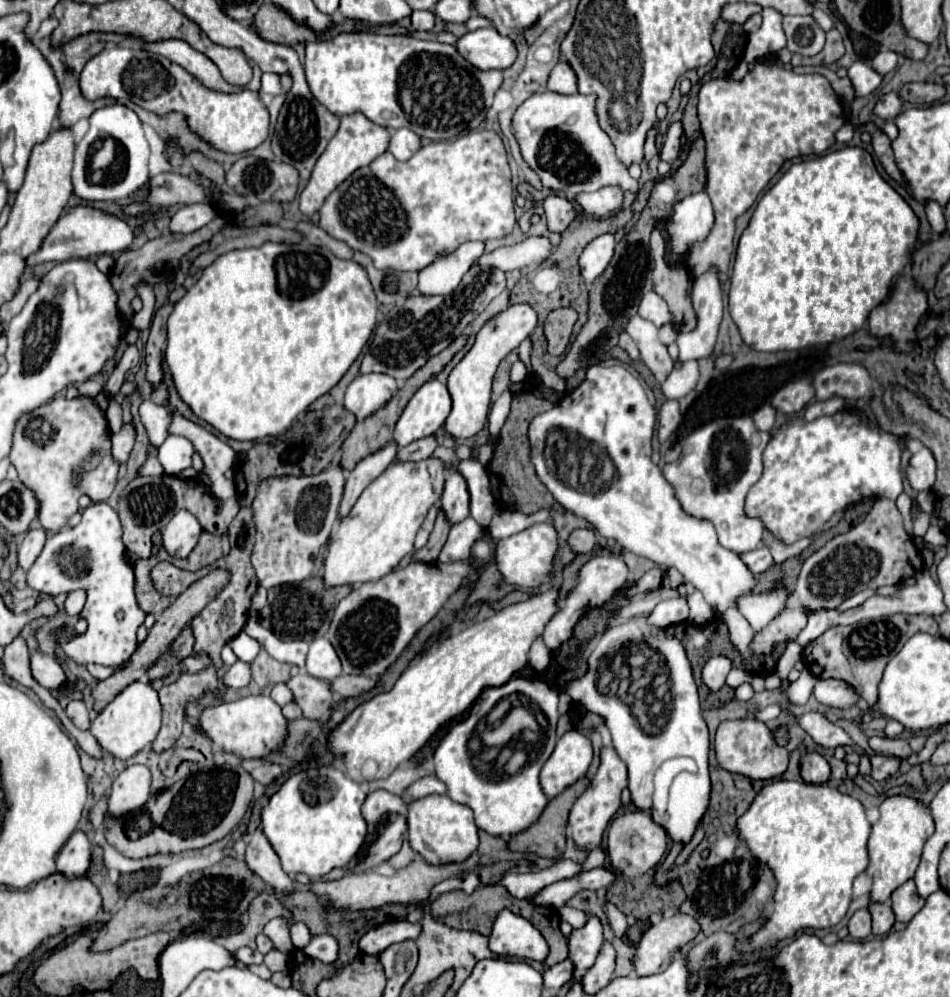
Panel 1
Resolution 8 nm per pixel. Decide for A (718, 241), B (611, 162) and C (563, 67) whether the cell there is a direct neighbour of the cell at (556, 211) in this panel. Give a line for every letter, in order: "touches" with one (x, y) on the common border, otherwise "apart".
A: apart
B: touches (563, 196)
C: apart

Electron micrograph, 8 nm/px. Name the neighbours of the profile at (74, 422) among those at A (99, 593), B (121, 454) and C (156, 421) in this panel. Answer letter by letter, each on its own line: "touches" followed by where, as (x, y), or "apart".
A: touches (58, 530)
B: touches (111, 450)
C: apart

